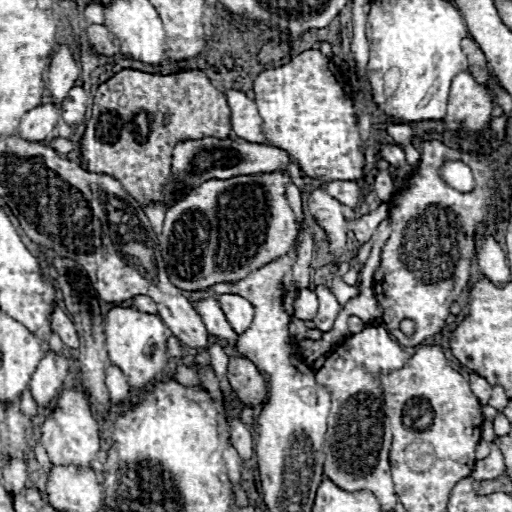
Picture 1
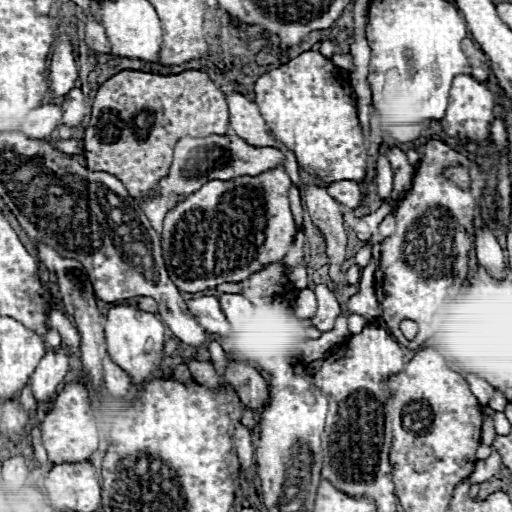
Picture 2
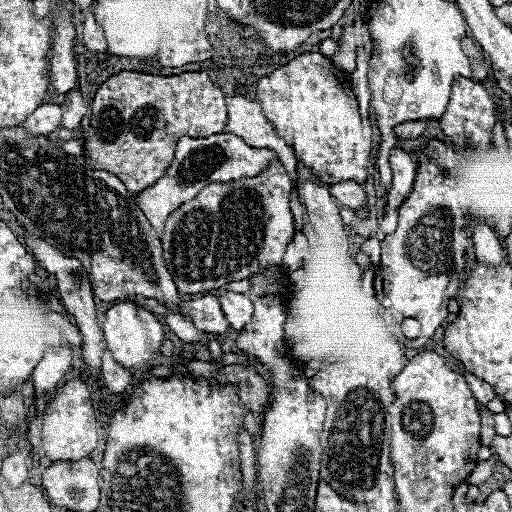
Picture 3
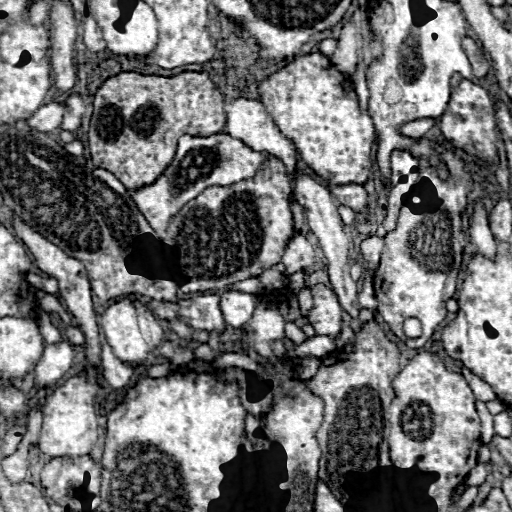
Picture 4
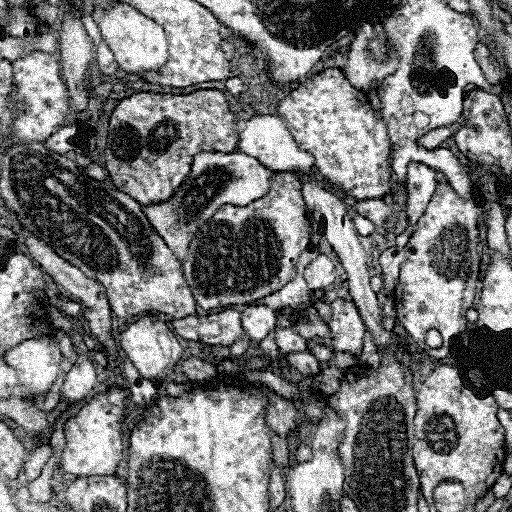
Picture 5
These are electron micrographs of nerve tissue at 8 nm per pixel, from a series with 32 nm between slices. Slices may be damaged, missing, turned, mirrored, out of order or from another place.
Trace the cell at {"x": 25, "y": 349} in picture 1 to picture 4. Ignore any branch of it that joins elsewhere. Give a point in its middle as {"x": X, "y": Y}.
{"x": 18, "y": 343}

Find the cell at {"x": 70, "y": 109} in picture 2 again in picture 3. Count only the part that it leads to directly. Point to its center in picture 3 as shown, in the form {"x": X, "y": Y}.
{"x": 74, "y": 109}

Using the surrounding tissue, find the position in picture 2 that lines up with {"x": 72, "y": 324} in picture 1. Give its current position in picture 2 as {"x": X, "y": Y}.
{"x": 72, "y": 324}

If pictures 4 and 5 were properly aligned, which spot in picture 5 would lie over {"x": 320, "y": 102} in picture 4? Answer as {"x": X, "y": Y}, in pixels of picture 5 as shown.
{"x": 334, "y": 116}

